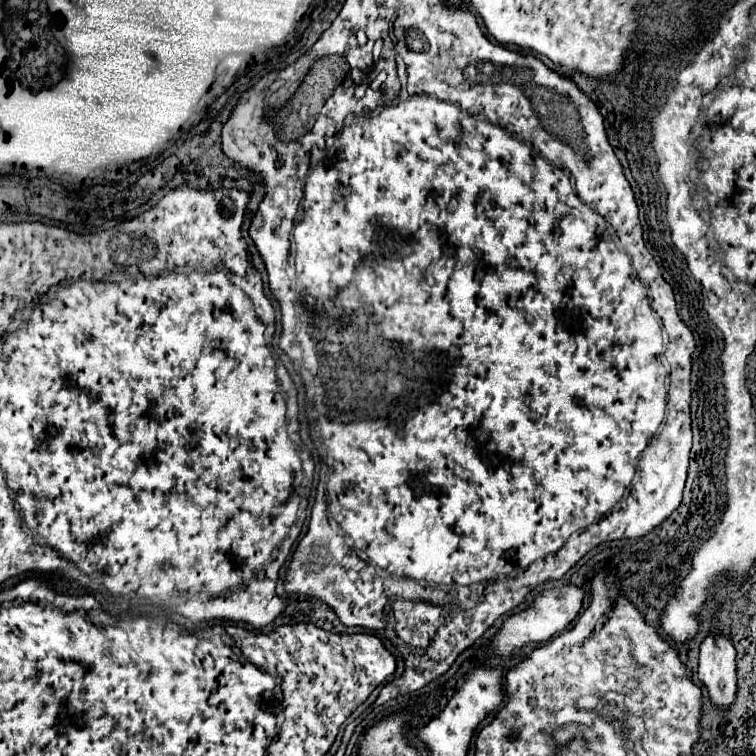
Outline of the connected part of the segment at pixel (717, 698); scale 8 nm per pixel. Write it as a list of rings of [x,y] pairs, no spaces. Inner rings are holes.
[[[706,637],[700,645],[698,679],[704,683],[710,703],[728,711],[736,699],[736,649],[728,637]]]

